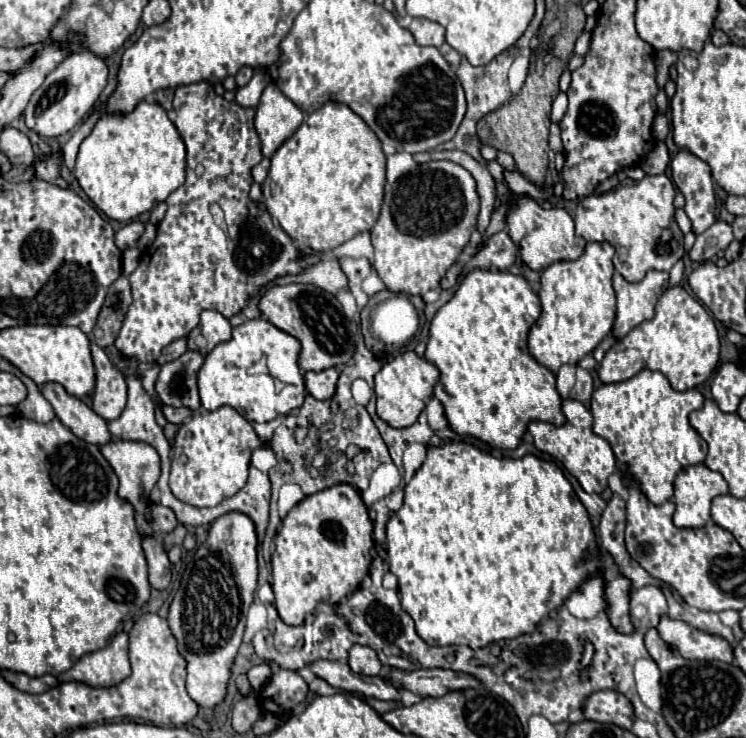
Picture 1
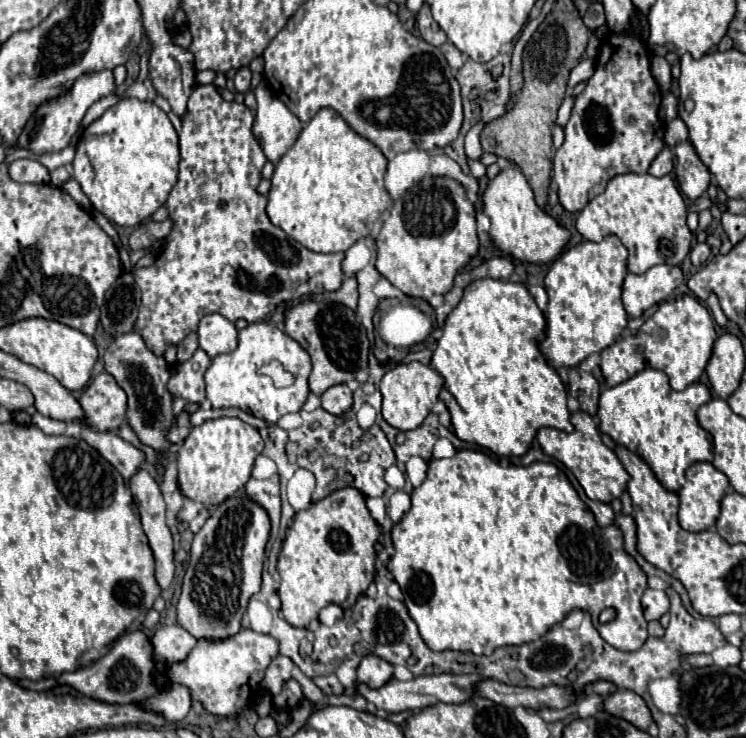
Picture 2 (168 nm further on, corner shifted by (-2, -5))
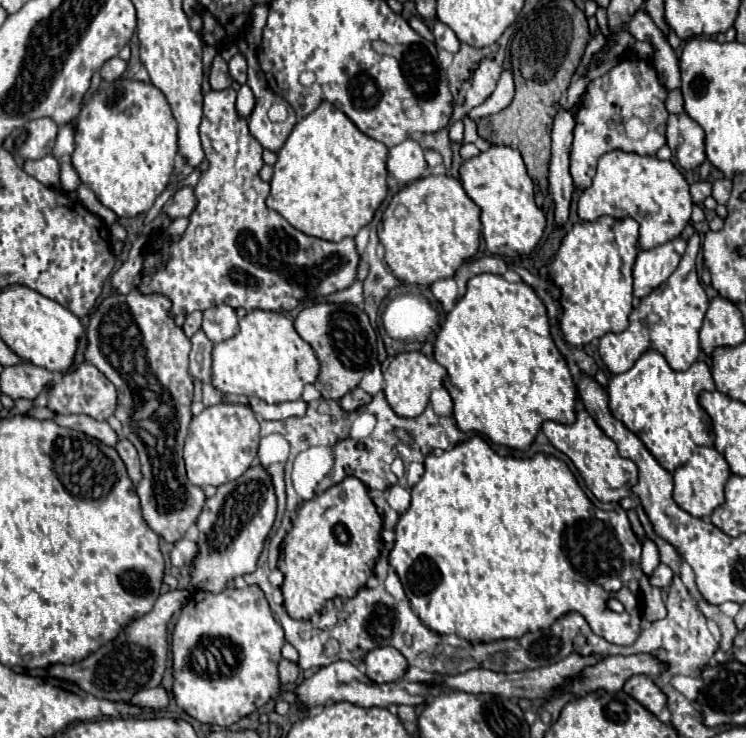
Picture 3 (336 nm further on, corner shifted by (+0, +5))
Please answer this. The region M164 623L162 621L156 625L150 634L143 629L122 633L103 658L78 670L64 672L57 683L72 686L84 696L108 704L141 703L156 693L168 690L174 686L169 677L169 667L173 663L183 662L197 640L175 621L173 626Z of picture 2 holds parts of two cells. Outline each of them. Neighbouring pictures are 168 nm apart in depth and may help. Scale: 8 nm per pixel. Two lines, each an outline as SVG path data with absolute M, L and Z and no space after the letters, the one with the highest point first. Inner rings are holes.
M162 621L156 625L149 634L149 642L152 645L152 669L153 682L159 693L174 686L169 677L169 667L173 663L183 662L188 654L196 646L197 640L184 628L174 621L173 626L168 626Z
M143 629L132 630L122 633L103 658L96 659L89 666L78 670L64 672L57 679L57 683L72 686L84 696L108 704L141 703L159 693L153 682L152 669L154 663L148 632Z

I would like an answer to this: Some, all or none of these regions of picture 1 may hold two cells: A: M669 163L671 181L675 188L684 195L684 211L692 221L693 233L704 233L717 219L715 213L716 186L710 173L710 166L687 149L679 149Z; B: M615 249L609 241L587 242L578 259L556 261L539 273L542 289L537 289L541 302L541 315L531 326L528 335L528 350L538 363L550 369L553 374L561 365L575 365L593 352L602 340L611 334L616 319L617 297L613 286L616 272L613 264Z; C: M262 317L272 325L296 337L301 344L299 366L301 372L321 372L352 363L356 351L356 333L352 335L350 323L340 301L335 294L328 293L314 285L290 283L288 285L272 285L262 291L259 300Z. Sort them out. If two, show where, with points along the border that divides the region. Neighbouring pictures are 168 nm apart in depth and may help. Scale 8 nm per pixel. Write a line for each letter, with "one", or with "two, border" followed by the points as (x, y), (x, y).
A: one
B: one
C: one

